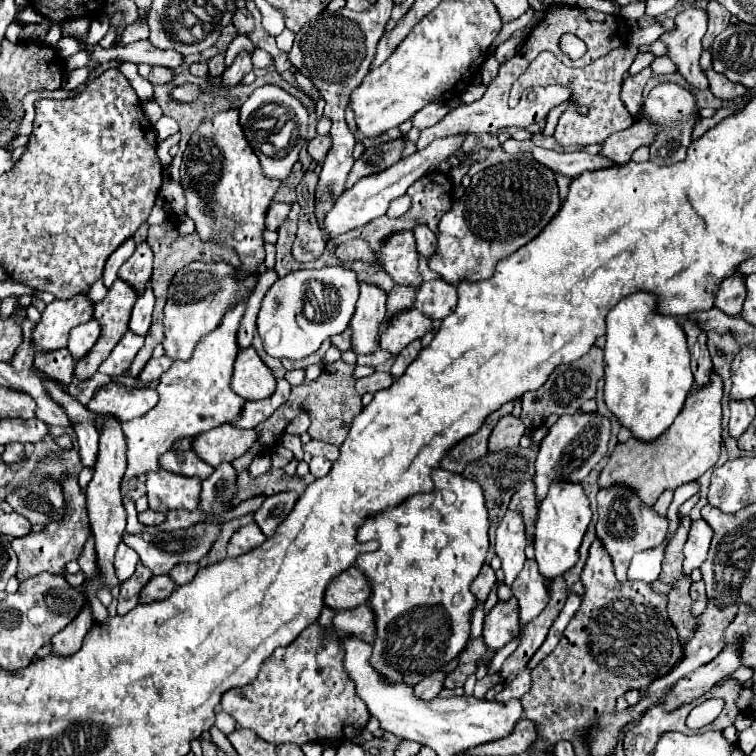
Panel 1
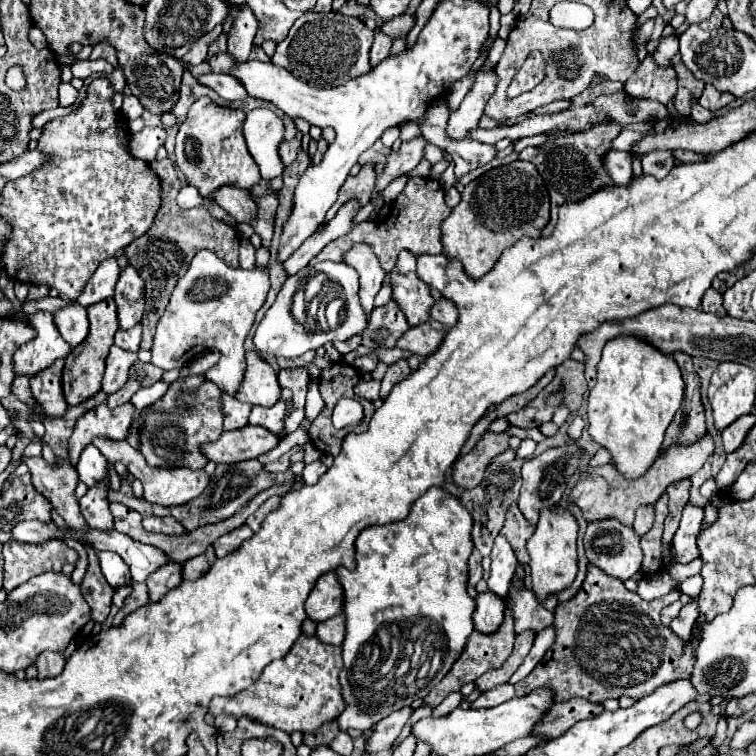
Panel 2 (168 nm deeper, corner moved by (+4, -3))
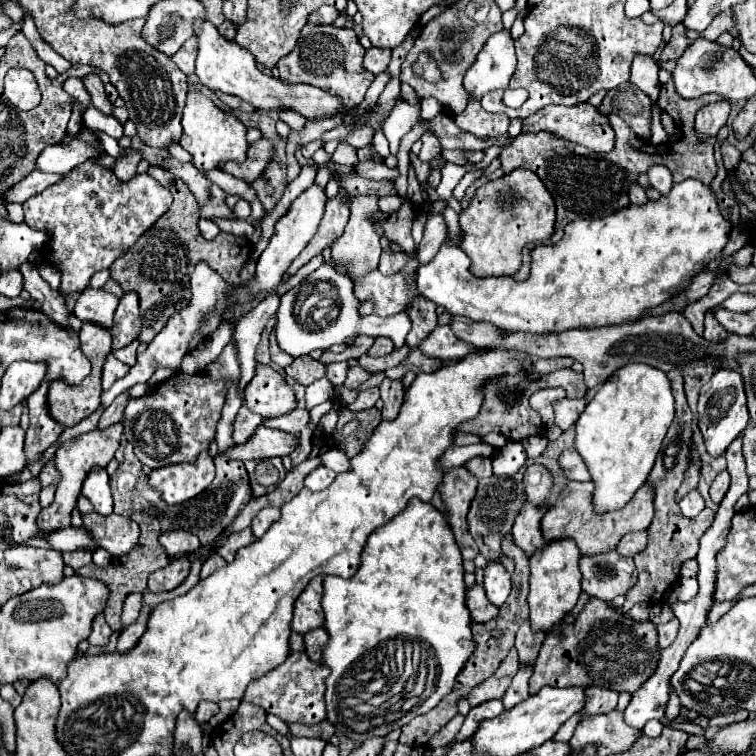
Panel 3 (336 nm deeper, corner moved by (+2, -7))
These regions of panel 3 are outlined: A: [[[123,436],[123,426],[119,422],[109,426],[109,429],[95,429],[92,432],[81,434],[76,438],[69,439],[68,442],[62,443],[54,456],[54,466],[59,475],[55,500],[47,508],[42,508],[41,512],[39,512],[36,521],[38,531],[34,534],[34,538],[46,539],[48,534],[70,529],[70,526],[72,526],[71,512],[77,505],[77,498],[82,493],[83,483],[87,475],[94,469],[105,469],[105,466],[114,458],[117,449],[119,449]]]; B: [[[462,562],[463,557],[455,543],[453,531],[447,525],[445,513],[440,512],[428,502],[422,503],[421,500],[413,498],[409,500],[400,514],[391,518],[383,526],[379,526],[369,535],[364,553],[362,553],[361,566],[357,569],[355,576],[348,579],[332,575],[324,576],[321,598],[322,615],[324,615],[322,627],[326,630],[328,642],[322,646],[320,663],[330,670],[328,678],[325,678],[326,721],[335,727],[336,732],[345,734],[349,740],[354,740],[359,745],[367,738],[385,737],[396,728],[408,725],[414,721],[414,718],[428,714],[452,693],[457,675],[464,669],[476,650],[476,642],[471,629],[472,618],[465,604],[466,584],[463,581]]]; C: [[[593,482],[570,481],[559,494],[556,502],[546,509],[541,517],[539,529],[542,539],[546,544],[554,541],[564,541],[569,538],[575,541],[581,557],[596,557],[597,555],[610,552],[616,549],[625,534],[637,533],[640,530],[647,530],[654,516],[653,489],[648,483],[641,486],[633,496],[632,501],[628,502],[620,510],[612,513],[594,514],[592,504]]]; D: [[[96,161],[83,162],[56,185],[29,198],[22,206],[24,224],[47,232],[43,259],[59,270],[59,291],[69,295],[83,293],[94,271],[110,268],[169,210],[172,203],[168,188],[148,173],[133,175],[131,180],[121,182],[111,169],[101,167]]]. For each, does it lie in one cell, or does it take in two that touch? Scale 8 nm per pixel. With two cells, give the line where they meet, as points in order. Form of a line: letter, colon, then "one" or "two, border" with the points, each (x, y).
A: one
B: one
C: one
D: one

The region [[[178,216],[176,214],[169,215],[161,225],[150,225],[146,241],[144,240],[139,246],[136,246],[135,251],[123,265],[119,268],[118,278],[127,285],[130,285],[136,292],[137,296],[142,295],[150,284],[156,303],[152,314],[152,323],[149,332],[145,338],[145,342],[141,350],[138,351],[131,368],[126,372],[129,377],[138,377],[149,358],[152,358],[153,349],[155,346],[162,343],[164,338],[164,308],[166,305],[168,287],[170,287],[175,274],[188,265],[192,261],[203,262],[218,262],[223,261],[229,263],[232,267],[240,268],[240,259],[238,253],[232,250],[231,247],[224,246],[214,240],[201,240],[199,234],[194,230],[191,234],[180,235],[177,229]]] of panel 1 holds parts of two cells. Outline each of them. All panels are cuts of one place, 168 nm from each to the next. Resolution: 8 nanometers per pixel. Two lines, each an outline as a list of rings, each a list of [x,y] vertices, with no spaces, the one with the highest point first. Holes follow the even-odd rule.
[[[176,214],[169,215],[161,225],[150,225],[149,232],[147,234],[146,243],[148,247],[153,250],[153,269],[150,285],[156,299],[152,314],[152,323],[150,325],[149,332],[145,338],[145,342],[141,350],[138,351],[131,368],[126,372],[129,377],[138,377],[149,358],[152,358],[153,349],[155,346],[162,343],[164,338],[164,308],[166,305],[168,287],[170,287],[172,279],[175,274],[188,265],[192,261],[203,262],[218,262],[223,261],[229,263],[232,267],[240,268],[240,259],[238,253],[232,250],[231,247],[224,246],[222,243],[218,243],[214,240],[201,240],[199,234],[194,230],[191,234],[180,235],[179,229],[177,229],[178,216]]]
[[[144,240],[123,265],[119,268],[118,278],[127,285],[130,285],[137,296],[142,295],[150,284],[153,269],[153,250],[151,250]]]

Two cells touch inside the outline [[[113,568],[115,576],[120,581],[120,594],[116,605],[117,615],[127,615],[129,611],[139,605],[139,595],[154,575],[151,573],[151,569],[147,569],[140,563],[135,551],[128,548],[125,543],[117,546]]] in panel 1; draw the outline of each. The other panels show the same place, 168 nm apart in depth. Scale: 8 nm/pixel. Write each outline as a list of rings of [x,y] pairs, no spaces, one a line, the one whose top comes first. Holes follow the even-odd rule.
[[[120,543],[117,546],[117,551],[113,560],[113,568],[115,569],[115,576],[123,583],[130,579],[135,572],[135,568],[138,567],[140,559],[138,555],[135,554],[133,549],[128,548],[125,543]]]
[[[139,562],[138,567],[133,572],[133,576],[127,581],[120,583],[120,594],[116,605],[117,615],[127,615],[129,611],[139,605],[139,595],[143,587],[147,586],[147,582],[151,577],[154,577],[151,569],[147,569]]]

